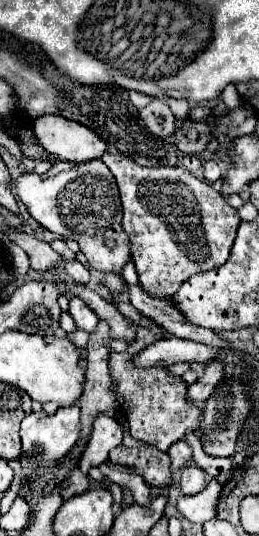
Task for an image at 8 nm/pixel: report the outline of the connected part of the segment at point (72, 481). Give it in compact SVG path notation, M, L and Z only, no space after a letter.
M75 468L69 476L69 480L65 482L65 488L63 488L63 498L71 498L71 496L77 496L77 494L83 494L85 490L91 488L91 480L87 474L83 474L79 468Z

